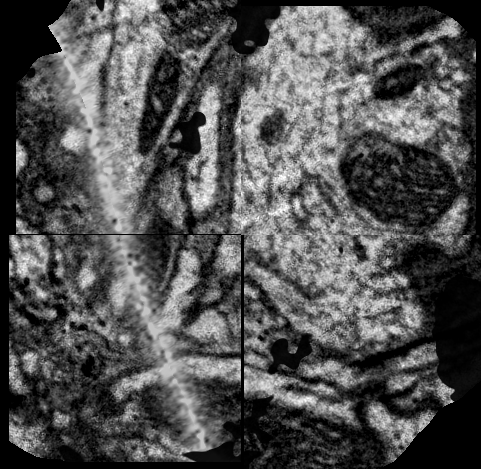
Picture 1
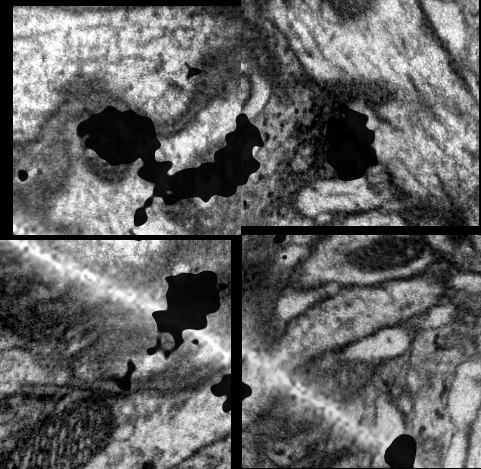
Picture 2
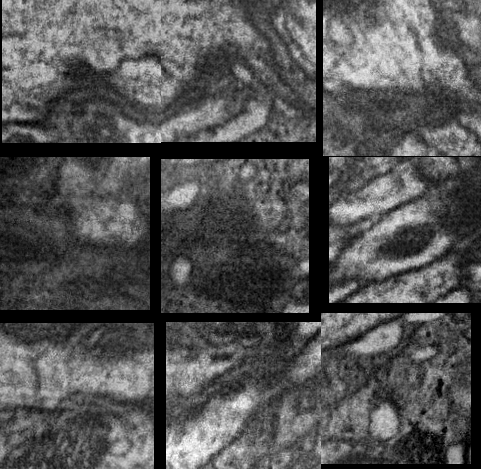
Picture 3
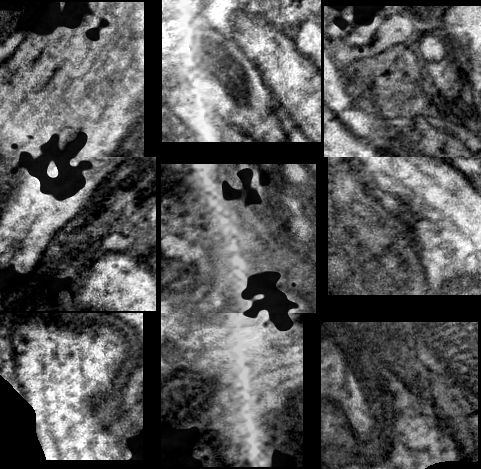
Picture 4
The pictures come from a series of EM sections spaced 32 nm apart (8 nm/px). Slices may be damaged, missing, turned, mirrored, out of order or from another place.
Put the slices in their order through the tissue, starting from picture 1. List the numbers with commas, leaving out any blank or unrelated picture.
1, 4, 2, 3

